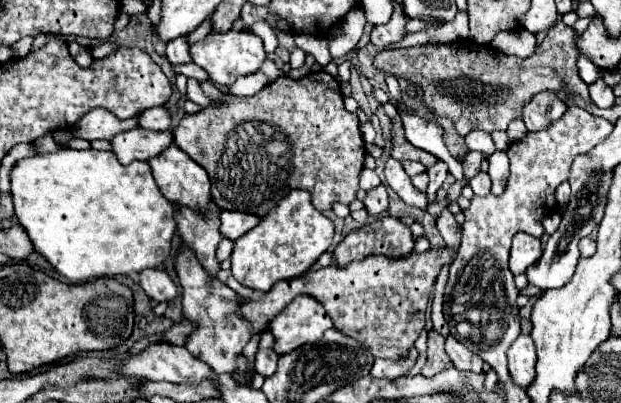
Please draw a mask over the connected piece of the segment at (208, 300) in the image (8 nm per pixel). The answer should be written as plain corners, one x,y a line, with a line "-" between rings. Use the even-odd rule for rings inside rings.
181,246
177,256
177,274
183,294
183,316
195,324
195,330
187,336
185,348
215,372
233,372
235,358
253,336
253,324
241,314
241,296
219,280
211,280
203,266
195,260
193,252

